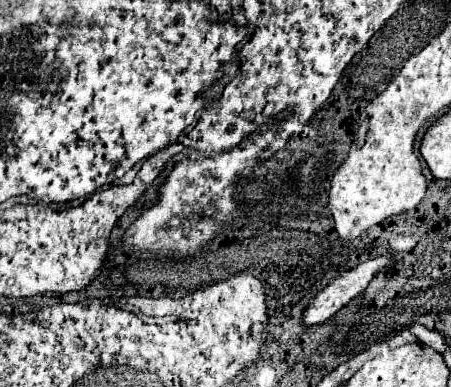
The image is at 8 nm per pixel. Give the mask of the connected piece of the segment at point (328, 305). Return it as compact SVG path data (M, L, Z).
M391 255L369 259L345 273L341 273L337 279L329 281L323 291L319 291L309 305L305 307L301 315L303 325L319 325L327 321L331 315L335 315L343 305L347 305L353 297L363 293L369 285L369 281L379 273L383 267L391 267L395 259Z

